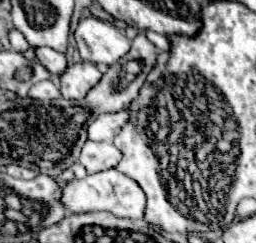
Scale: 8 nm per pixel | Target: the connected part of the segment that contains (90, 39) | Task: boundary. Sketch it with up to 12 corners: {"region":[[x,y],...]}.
{"region":[[81,19],[83,61],[113,65],[131,41],[109,21]]}

